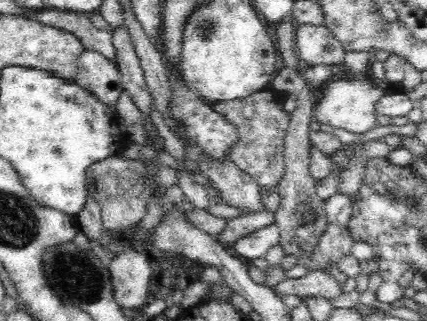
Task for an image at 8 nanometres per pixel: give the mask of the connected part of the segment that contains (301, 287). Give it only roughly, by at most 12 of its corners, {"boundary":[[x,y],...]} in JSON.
{"boundary":[[308,271],[272,287],[279,297],[340,296],[341,285],[329,271]]}

